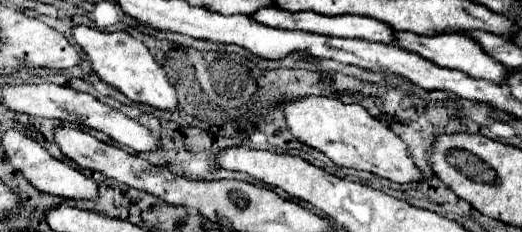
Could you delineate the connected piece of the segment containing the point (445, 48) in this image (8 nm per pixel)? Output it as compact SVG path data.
M394 31L394 41L398 47L418 53L422 57L426 57L428 61L440 65L440 67L448 67L448 69L460 69L464 73L468 73L470 77L488 77L490 81L496 81L500 85L500 73L504 73L504 65L498 61L492 61L492 57L484 55L484 51L476 45L476 41L472 41L466 35L460 33L440 33L440 35L416 35L416 33L404 33L404 31Z

